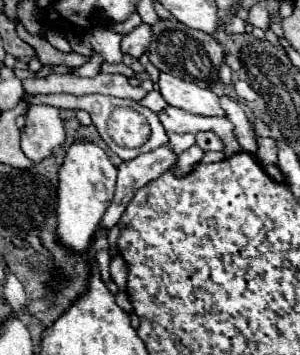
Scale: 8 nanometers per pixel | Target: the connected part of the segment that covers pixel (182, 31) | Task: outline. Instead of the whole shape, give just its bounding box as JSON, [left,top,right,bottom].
[146,19,224,89]

